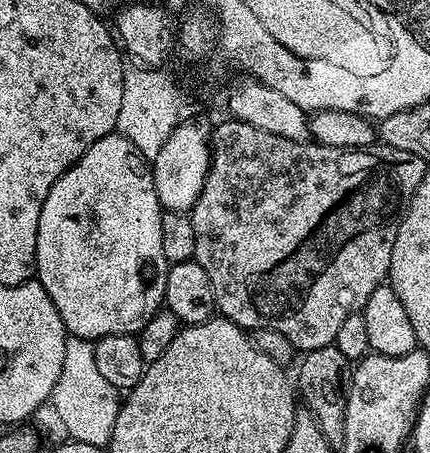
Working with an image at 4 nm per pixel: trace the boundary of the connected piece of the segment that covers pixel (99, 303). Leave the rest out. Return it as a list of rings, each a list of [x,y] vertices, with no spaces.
[[[120,132],[108,133],[103,139],[91,143],[87,151],[78,161],[53,184],[51,191],[47,191],[47,203],[43,203],[43,211],[39,211],[39,235],[37,236],[37,268],[36,280],[45,288],[51,303],[55,303],[55,311],[59,311],[59,319],[63,319],[63,327],[70,337],[82,337],[83,340],[95,342],[107,335],[120,333],[141,332],[142,327],[162,308],[165,299],[165,284],[169,270],[163,255],[163,227],[161,226],[162,207],[159,195],[155,191],[153,171],[150,162],[142,157],[140,151],[130,143]]]

